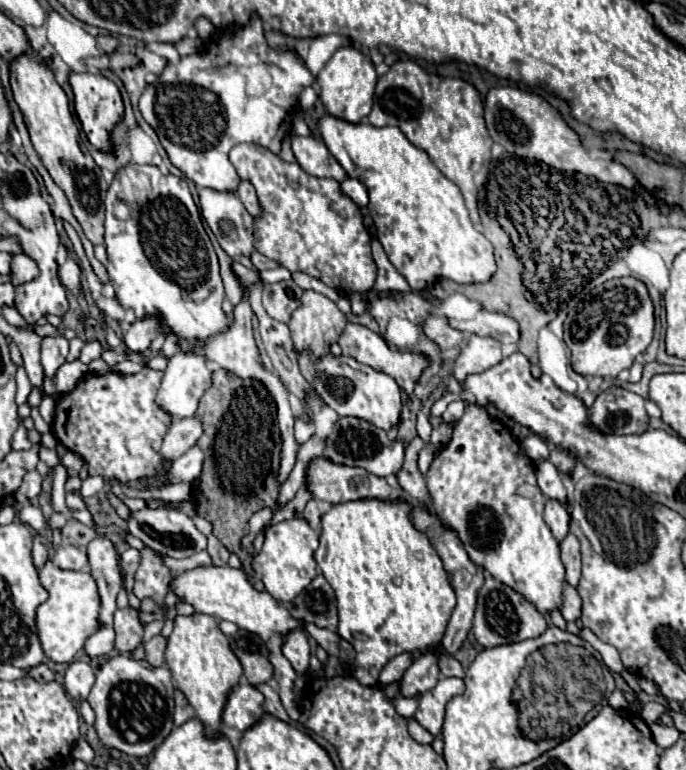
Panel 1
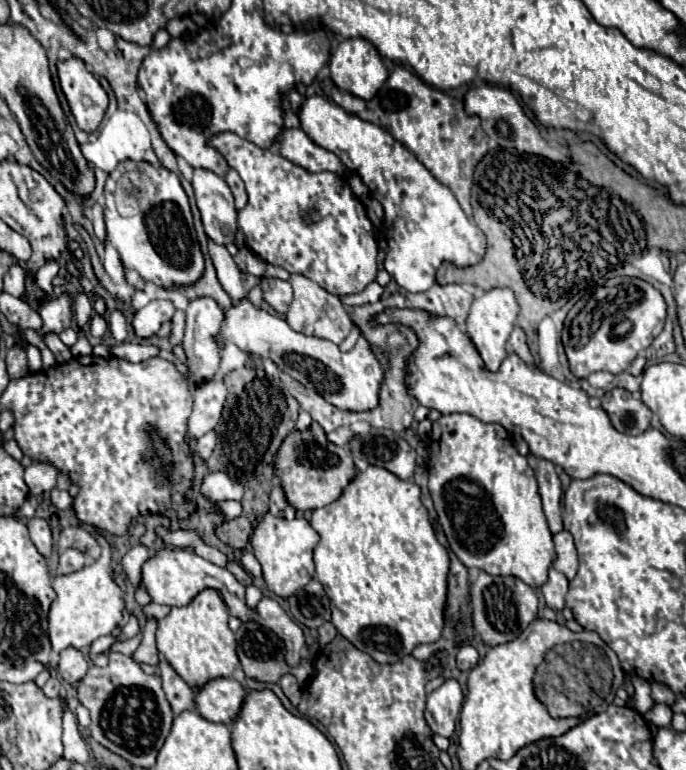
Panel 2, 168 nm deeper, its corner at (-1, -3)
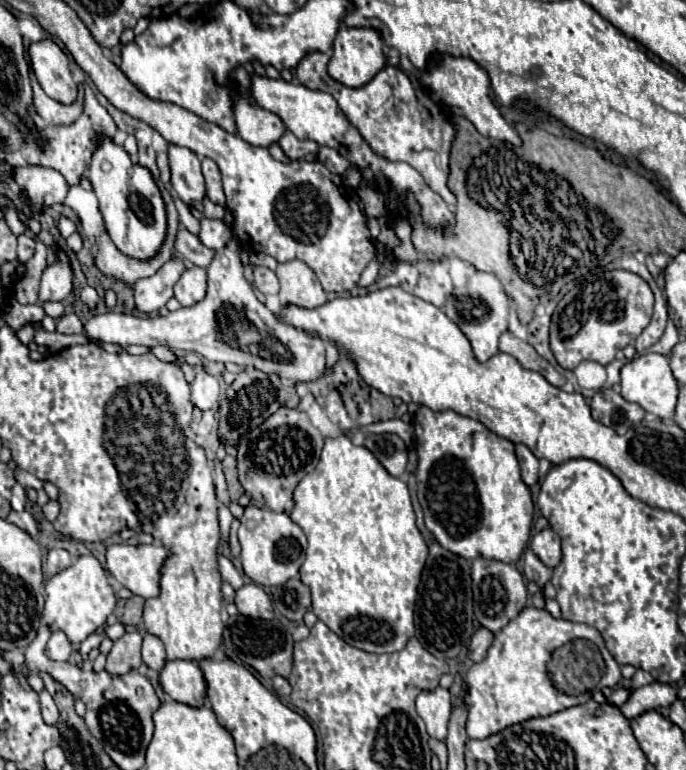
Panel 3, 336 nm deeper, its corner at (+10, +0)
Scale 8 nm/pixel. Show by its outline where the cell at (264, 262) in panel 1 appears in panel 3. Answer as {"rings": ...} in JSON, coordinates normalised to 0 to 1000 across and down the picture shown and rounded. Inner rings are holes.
{"rings":[[[265,290],[259,292],[254,326],[258,331],[274,336],[290,347],[302,347],[312,334],[312,323],[297,321],[289,308],[277,303]]]}

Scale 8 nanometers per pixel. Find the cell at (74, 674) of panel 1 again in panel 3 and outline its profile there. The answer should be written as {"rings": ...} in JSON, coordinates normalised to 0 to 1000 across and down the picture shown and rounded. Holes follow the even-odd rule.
{"rings":[[[87,819],[76,822],[76,827],[70,830],[70,838],[67,838],[67,851],[79,858],[99,858],[102,845],[105,845],[105,838],[102,838],[99,827]]]}

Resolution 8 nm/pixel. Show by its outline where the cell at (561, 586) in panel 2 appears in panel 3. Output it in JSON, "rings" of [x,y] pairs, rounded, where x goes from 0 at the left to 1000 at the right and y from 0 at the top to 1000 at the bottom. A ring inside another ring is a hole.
{"rings":[[[773,713],[764,716],[764,747],[770,755],[781,755],[787,762],[805,749],[805,739],[799,739]]]}

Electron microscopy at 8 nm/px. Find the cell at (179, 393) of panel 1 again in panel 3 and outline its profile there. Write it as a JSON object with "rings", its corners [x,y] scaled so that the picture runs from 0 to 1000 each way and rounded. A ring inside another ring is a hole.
{"rings":[[[280,347],[265,355],[259,368],[254,370],[254,386],[268,396],[283,396],[286,391],[297,388],[300,381],[300,349],[297,347]]]}

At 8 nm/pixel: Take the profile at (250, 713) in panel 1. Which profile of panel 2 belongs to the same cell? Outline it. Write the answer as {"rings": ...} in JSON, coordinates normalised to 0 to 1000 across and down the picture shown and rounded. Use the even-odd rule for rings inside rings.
{"rings":[[[316,881],[302,886],[284,901],[284,919],[302,935],[334,943],[337,938],[343,938],[343,930],[348,930],[354,904],[360,904],[360,896],[345,883]]]}

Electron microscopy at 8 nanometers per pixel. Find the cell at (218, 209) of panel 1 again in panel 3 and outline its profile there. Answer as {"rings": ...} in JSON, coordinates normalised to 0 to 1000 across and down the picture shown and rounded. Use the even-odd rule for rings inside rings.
{"rings":[[[248,186],[245,209],[248,209],[248,238],[259,251],[259,256],[271,266],[280,266],[283,258],[294,261],[300,256],[300,243],[289,201],[280,199],[274,191]]]}

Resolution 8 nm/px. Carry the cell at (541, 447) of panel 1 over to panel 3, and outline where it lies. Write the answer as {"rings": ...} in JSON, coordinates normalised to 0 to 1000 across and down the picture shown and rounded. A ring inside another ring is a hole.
{"rings":[[[752,575],[749,586],[752,586],[752,594],[755,594],[758,609],[761,609],[761,625],[773,632],[781,630],[784,627],[784,596],[776,591],[776,586],[767,578]]]}

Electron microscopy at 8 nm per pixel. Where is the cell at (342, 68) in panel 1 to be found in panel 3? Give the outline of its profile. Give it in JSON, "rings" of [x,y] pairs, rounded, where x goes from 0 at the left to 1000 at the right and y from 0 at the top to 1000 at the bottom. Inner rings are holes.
{"rings":[[[499,35],[487,51],[478,95],[504,113],[525,113],[536,108],[563,84],[563,71],[557,61],[560,53],[554,40],[536,35]]]}

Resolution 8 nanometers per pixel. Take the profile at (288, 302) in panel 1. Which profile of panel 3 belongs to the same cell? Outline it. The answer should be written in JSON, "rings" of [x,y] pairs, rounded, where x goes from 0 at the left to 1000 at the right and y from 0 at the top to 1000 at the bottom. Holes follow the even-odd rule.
{"rings":[[[370,347],[370,370],[385,383],[405,381],[405,375],[408,375],[408,368],[405,368],[402,355],[397,349],[391,349],[391,347]]]}

